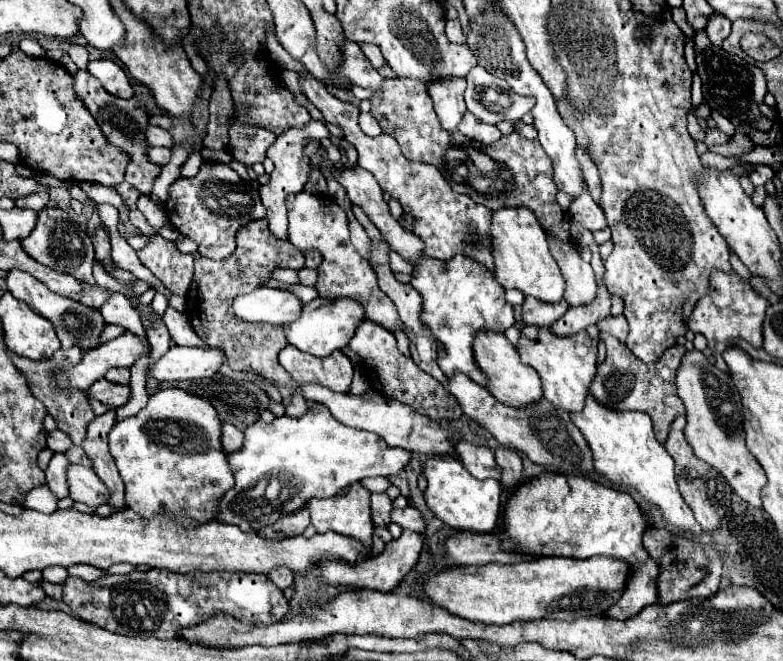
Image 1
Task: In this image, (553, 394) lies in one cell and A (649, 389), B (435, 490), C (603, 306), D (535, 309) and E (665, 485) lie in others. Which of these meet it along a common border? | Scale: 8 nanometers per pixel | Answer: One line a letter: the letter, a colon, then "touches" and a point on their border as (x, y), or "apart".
A: touches (593, 378)
B: apart
C: touches (564, 335)
D: touches (537, 326)
E: touches (583, 406)

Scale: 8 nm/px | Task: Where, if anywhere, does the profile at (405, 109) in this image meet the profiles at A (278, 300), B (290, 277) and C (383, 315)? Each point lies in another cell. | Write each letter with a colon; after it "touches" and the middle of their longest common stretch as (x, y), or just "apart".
A: apart
B: apart
C: apart

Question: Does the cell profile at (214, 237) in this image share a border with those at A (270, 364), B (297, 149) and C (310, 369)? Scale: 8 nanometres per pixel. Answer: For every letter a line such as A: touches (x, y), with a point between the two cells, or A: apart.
A: touches (235, 242)
B: touches (262, 202)
C: apart

